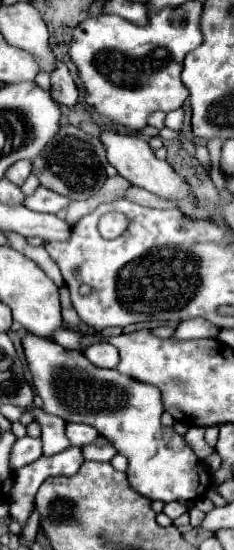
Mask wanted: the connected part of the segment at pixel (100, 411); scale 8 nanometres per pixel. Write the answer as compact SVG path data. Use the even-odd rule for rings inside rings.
M28 334L24 336L22 346L37 394L43 400L42 410L60 416L66 422L92 424L100 436L108 438L116 450L128 458L126 476L136 492L162 502L194 502L206 494L210 476L204 464L196 458L182 436L172 428L162 428L160 424L164 408L156 386L136 382L118 370L100 370L92 366L82 352L66 350L48 338ZM96 386L102 388L102 402L98 402L100 392ZM110 390L116 390L118 394L112 406L104 400Z

